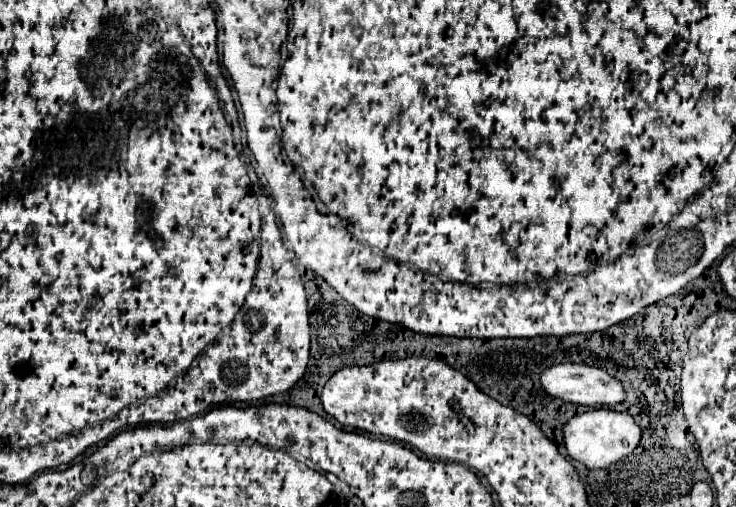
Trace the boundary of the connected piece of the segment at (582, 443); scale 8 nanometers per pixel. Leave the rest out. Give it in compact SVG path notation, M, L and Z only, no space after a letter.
M598 408L570 418L564 424L562 436L564 436L566 452L570 454L572 460L584 464L586 468L608 468L612 462L618 462L620 458L626 458L628 454L632 454L632 450L640 442L642 430L628 412Z

